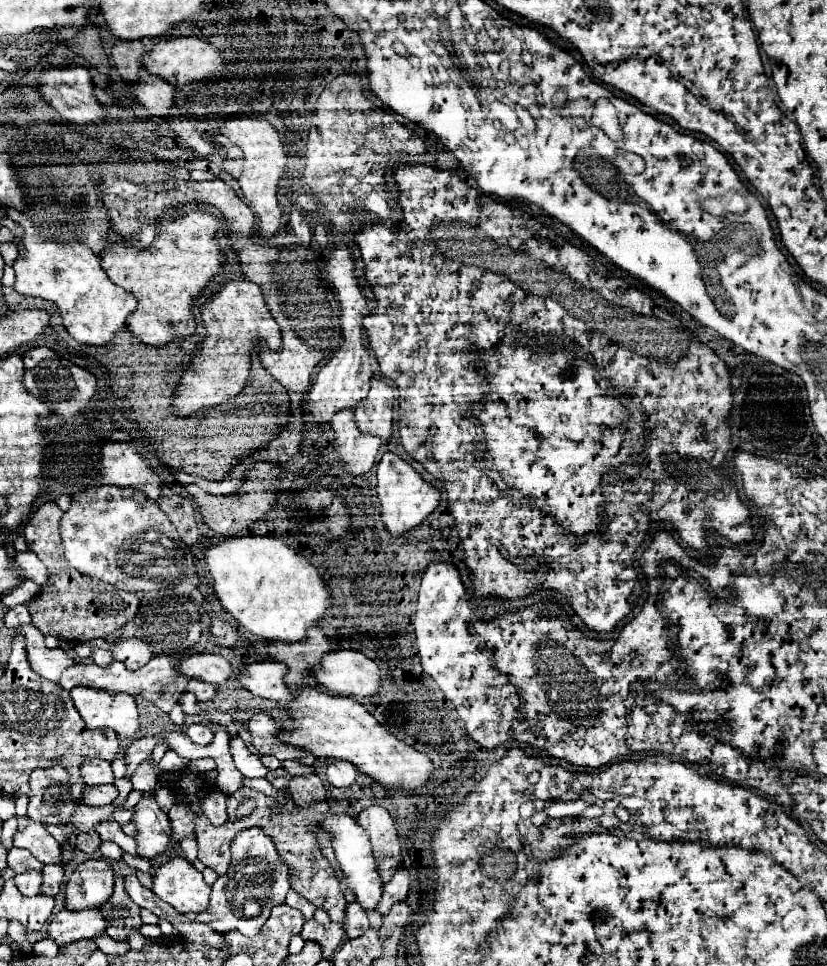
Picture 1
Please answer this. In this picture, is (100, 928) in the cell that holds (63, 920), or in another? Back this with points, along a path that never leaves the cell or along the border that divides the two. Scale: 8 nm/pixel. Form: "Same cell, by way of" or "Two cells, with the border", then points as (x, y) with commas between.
Same cell, by way of (81, 922)

